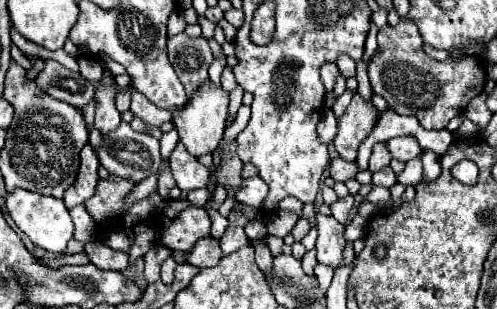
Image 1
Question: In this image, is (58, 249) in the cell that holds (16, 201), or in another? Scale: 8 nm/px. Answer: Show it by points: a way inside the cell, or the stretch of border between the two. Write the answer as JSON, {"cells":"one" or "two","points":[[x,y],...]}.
{"cells":"one","points":[[24,197]]}

